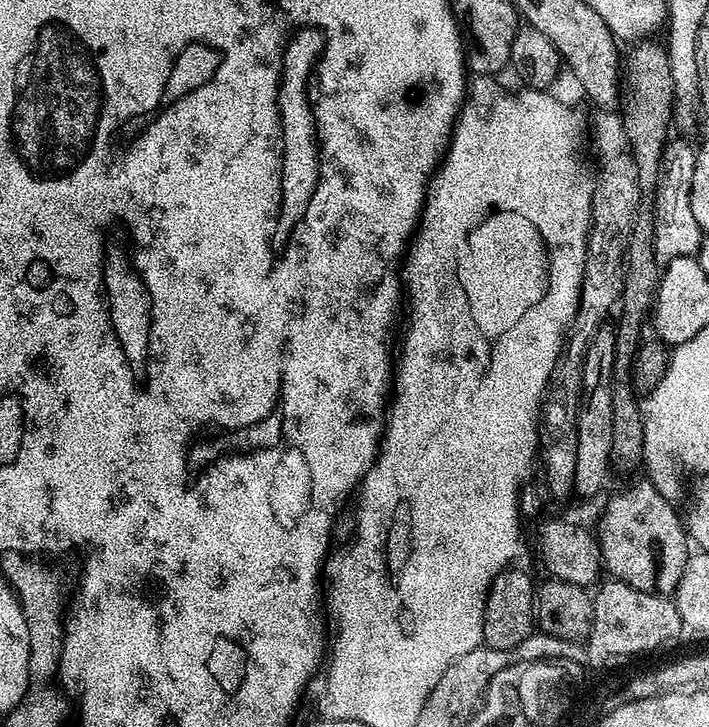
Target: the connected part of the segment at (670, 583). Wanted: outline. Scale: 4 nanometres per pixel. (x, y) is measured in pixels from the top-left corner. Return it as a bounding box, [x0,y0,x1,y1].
[598,479,690,597]

